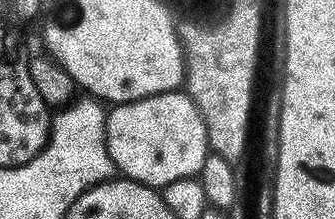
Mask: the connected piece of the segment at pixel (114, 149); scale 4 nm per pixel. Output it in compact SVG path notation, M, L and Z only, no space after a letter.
M182 90L112 106L107 114L106 147L116 170L124 178L156 189L172 181L198 176L211 153L204 119L191 96Z

